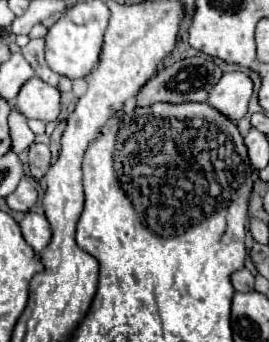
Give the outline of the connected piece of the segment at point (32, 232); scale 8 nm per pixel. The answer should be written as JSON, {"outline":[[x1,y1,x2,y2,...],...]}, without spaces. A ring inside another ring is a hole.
{"outline":[[29,210,29,212,25,212,19,226,21,226,23,238,27,240,29,246,33,246,33,250,37,254,51,242,51,226,49,226,49,220,45,218,45,214,37,214,37,212]]}

